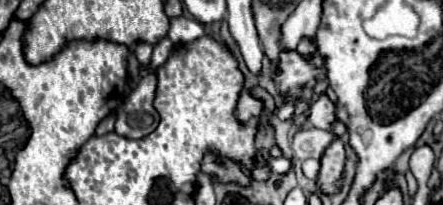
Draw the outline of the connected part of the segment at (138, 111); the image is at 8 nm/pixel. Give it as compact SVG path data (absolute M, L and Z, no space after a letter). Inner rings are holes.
M148 71L138 87L130 93L130 97L118 109L116 119L116 133L128 139L142 139L156 131L160 117L154 109L154 95L156 95L156 73Z

